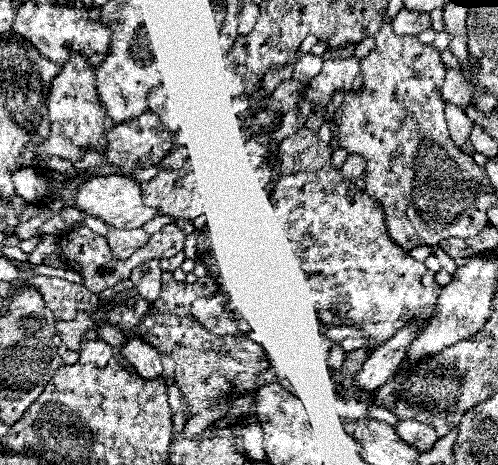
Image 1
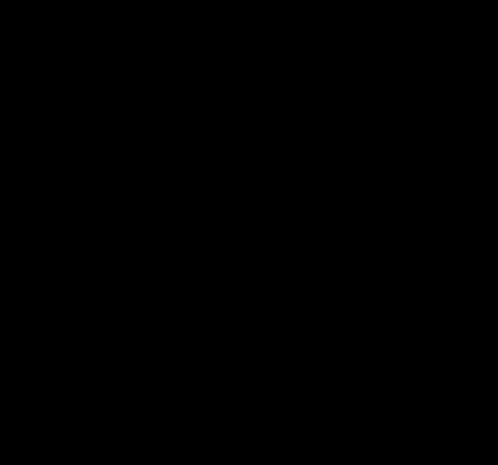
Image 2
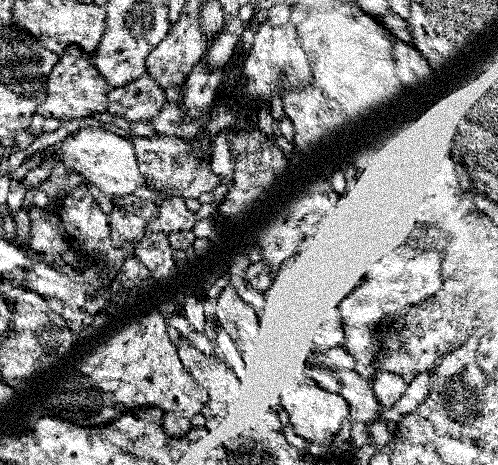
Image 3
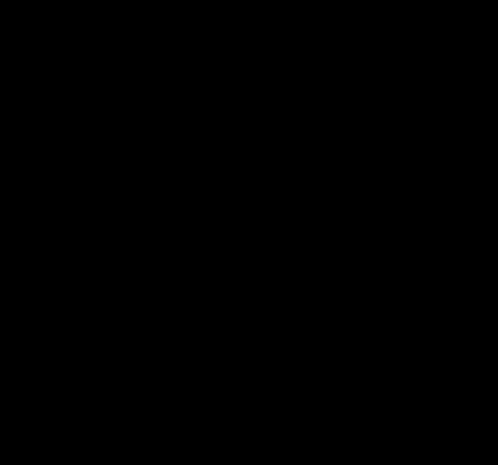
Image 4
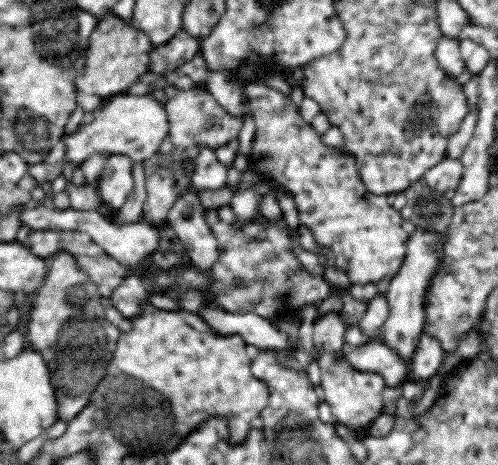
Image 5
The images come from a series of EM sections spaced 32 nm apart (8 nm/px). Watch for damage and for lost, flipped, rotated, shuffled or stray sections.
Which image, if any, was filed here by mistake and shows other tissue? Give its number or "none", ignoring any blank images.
none

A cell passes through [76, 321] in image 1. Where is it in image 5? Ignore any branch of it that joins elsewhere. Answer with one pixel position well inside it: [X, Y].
[128, 299]

